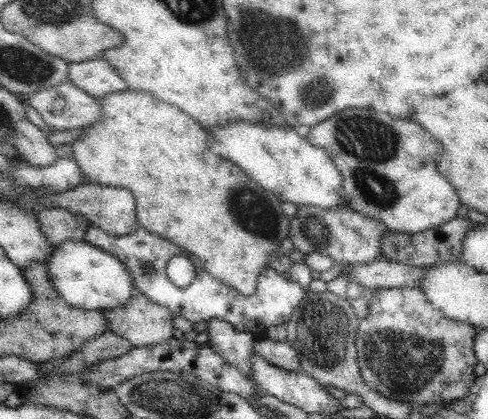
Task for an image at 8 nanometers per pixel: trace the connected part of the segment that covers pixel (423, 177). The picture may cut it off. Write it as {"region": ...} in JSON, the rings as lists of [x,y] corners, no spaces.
{"region":[[[348,108],[311,128],[307,141],[323,148],[342,175],[343,204],[353,211],[380,221],[390,232],[416,234],[439,227],[456,218],[461,205],[450,181],[438,171],[443,144],[412,120],[393,119],[387,113],[368,108]]]}

